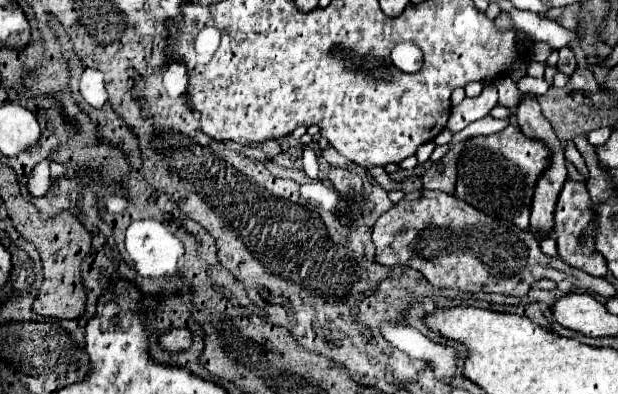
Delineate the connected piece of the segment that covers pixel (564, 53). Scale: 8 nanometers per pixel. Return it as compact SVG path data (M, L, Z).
M565 46L565 48L561 48L559 50L559 66L557 66L561 72L565 72L565 74L573 74L573 70L577 68L577 64L575 64L575 54L573 54L573 50L569 48L569 46Z

